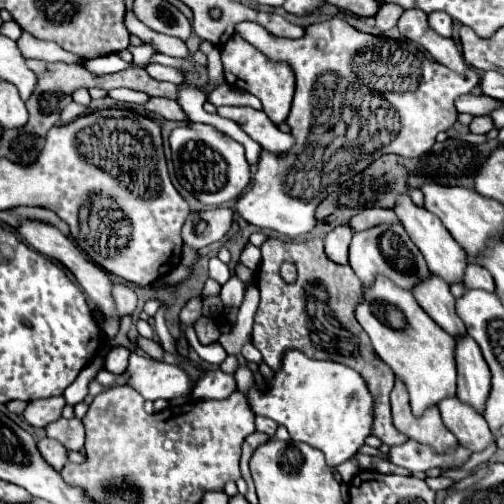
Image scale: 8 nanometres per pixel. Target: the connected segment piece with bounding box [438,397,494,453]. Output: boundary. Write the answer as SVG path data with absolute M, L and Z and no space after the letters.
M448 397L440 401L438 409L444 425L448 427L448 431L454 433L462 447L470 449L472 453L480 453L494 443L486 419L480 413L476 413L470 405L462 403L458 397Z

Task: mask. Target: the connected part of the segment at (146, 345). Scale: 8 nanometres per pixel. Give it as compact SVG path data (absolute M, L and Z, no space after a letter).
M138 337L138 347L144 349L144 351L148 353L148 357L152 357L152 359L162 359L162 357L164 357L164 349L162 349L162 345L160 345L158 341L154 341L154 339Z

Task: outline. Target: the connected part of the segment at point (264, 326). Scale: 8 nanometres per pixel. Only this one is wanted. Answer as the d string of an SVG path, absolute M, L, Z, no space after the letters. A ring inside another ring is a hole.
M270 237L262 243L262 263L254 273L256 287L260 289L260 305L254 315L252 345L262 353L264 363L272 369L280 369L280 361L292 349L302 351L312 359L332 359L344 363L358 371L368 383L374 399L374 421L372 435L376 435L384 445L400 445L406 437L396 431L390 415L390 391L394 387L394 373L376 355L368 335L354 317L356 305L360 305L362 283L356 279L350 265L332 263L324 251L322 239L290 241L280 237ZM292 263L296 267L296 281L286 283L280 275L280 265ZM316 293L324 293L324 303L312 303Z

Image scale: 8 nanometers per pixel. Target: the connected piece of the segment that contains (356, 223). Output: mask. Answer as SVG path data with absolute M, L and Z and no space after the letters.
M380 207L364 209L348 221L348 225L354 231L364 231L368 227L376 227L378 223L400 223L400 221L398 221L394 209L380 209Z

